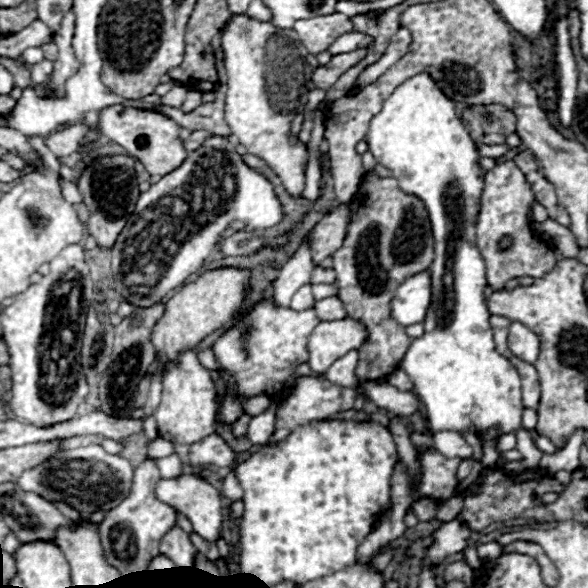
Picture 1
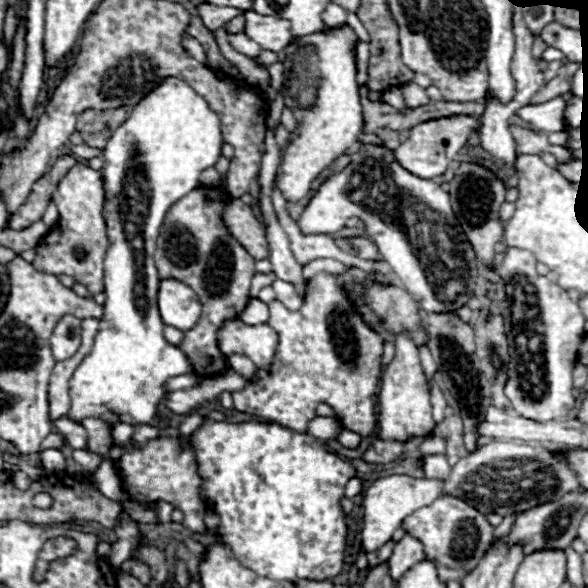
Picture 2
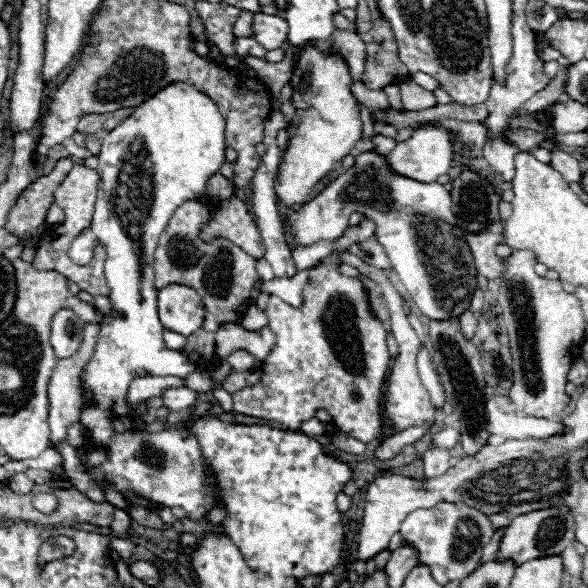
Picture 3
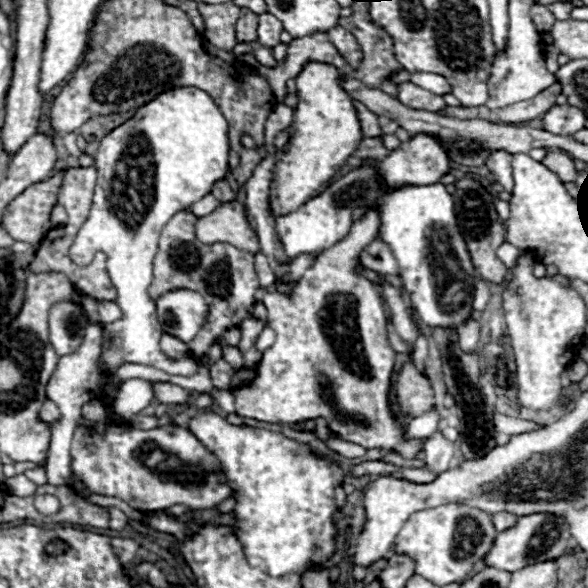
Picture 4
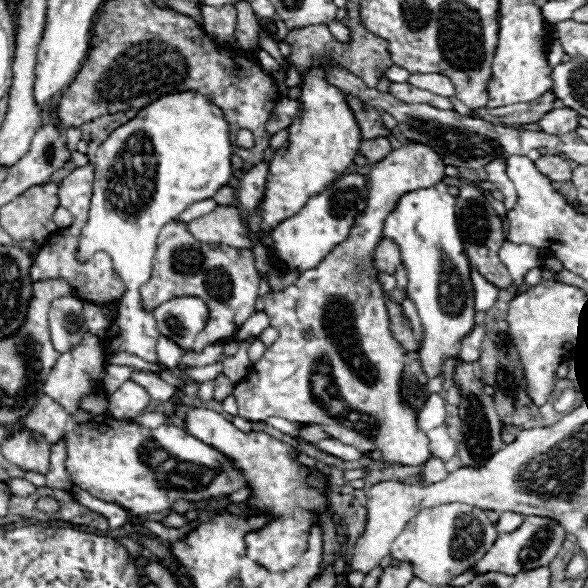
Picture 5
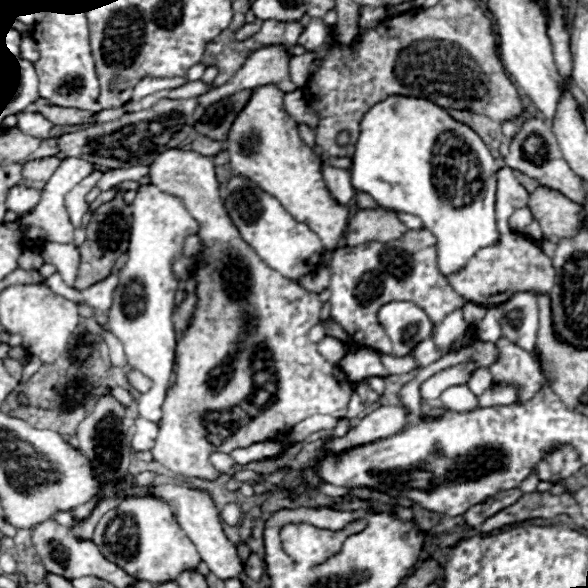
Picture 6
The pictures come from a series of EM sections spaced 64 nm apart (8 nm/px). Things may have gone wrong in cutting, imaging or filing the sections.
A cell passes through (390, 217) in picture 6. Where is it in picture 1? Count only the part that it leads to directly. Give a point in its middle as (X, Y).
(329, 236)

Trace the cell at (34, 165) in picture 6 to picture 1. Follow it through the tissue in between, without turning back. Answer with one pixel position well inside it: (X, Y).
(4, 172)

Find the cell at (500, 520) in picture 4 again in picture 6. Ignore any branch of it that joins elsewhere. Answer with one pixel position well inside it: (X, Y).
(64, 519)

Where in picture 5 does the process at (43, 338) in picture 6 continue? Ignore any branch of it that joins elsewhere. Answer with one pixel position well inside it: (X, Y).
(544, 321)

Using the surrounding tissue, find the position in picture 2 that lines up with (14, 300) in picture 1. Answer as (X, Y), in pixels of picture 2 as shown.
(573, 300)

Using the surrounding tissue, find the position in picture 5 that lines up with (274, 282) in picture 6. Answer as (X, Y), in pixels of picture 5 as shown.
(313, 282)

